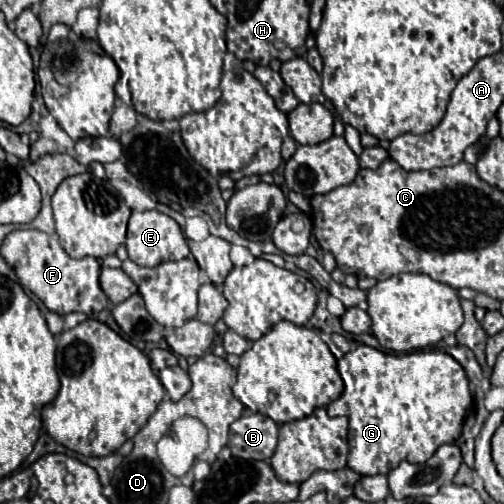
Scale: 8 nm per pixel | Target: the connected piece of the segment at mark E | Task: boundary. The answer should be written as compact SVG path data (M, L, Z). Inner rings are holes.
M146 210L146 212L132 212L127 224L125 247L128 258L140 266L158 266L162 262L182 260L190 254L186 238L170 216L158 212L158 210Z

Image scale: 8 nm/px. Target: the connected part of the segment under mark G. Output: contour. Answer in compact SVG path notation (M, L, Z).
M360 344L338 360L338 372L344 380L344 392L338 400L328 404L330 416L348 416L348 468L360 476L388 474L398 468L402 460L426 462L438 446L452 444L464 426L464 418L472 408L472 392L468 376L458 360L442 350L418 350L418 352L391 354Z

